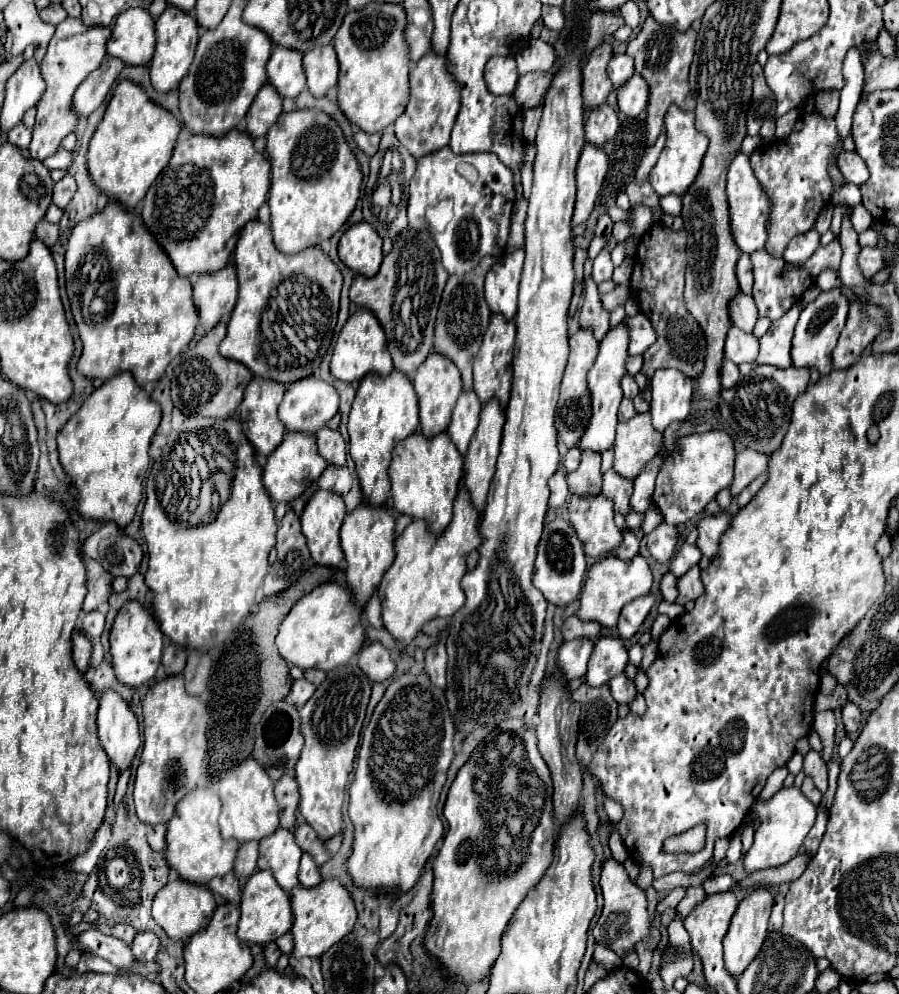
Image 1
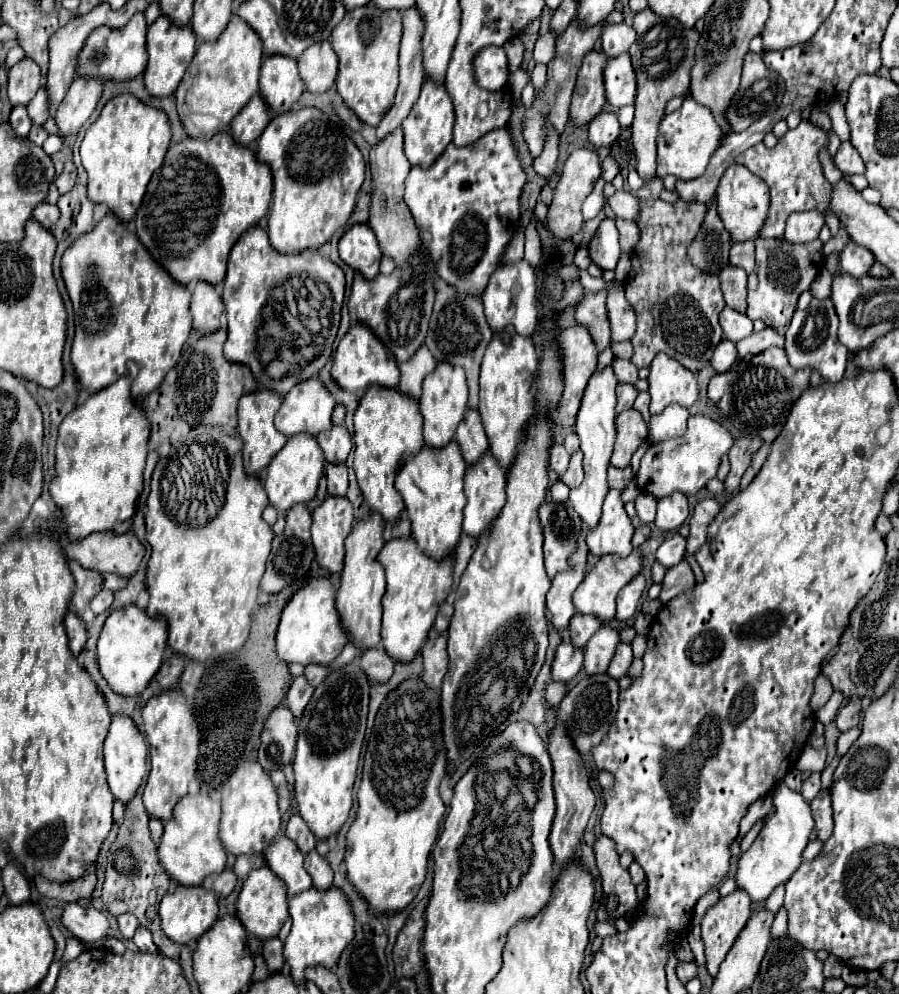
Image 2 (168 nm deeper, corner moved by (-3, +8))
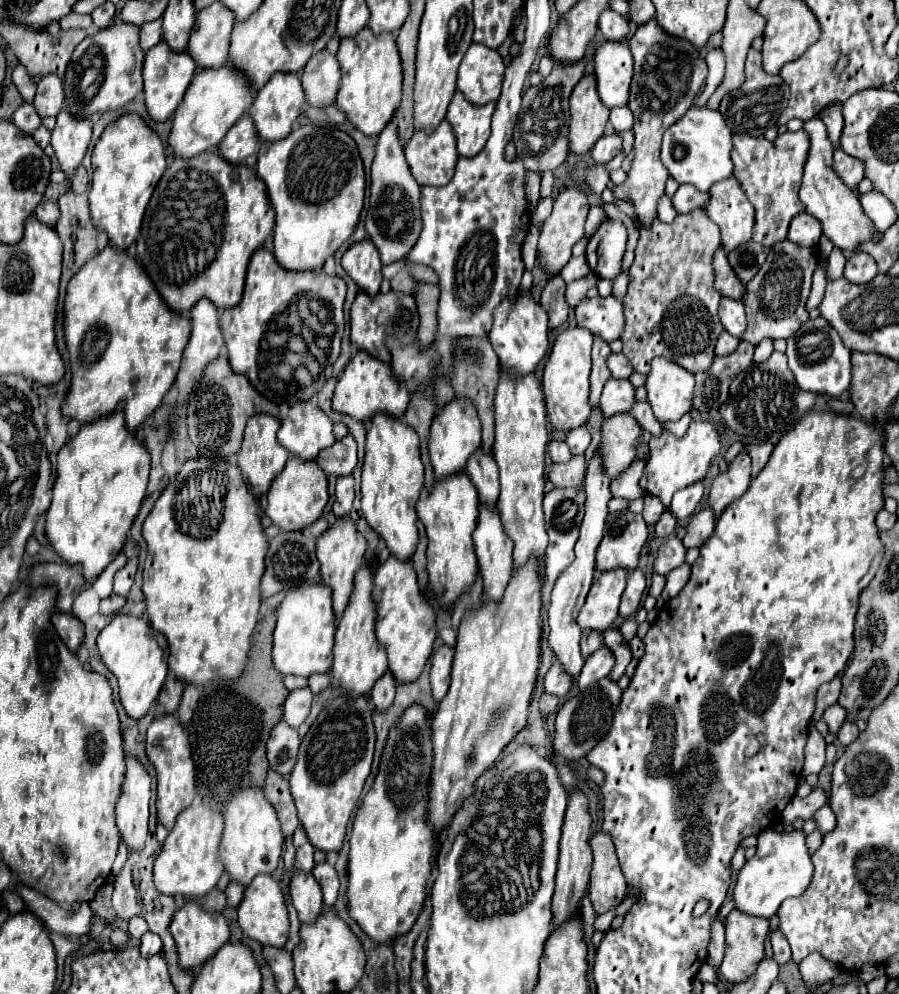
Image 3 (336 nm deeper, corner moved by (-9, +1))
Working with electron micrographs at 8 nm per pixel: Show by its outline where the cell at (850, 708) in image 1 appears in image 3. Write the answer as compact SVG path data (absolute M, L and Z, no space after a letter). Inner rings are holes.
M845 720L843 726L841 726L841 730L837 732L837 738L839 738L839 742L843 746L849 746L851 742L855 742L857 736L859 736L859 730L857 730L857 724L853 720Z

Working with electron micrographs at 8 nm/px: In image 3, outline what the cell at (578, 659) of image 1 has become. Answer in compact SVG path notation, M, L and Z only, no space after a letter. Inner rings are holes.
M557 662L545 674L545 692L553 696L567 696L573 686L573 676L569 676Z

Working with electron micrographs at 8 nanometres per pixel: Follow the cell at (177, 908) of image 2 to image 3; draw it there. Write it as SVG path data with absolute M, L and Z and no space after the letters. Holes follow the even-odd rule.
M195 900L185 902L181 910L173 914L171 920L171 934L175 938L177 950L179 950L179 964L183 968L197 968L203 962L207 962L227 940L229 940L229 926L221 912L205 912L205 908L199 908Z

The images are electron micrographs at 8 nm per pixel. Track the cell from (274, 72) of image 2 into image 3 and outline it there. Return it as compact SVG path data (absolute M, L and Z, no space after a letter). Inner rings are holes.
M277 72L265 88L261 88L255 96L255 102L251 106L251 118L255 122L257 134L263 140L279 140L287 136L293 130L293 122L299 118L305 104L305 92L301 88L299 76L285 76L285 72Z

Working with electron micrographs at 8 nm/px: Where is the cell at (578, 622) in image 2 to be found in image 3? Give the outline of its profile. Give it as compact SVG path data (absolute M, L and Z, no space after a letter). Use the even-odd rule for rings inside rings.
M583 630L583 636L581 636L581 654L583 654L583 658L591 656L601 646L603 646L603 634L601 632L597 632L597 630Z

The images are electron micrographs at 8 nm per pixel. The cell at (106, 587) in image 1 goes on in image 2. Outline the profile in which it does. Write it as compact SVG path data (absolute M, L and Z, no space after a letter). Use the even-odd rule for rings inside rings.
M69 561L69 569L75 577L75 593L71 597L71 609L75 607L77 615L83 615L91 603L91 597L103 589L103 575L91 569L81 567L77 561Z

